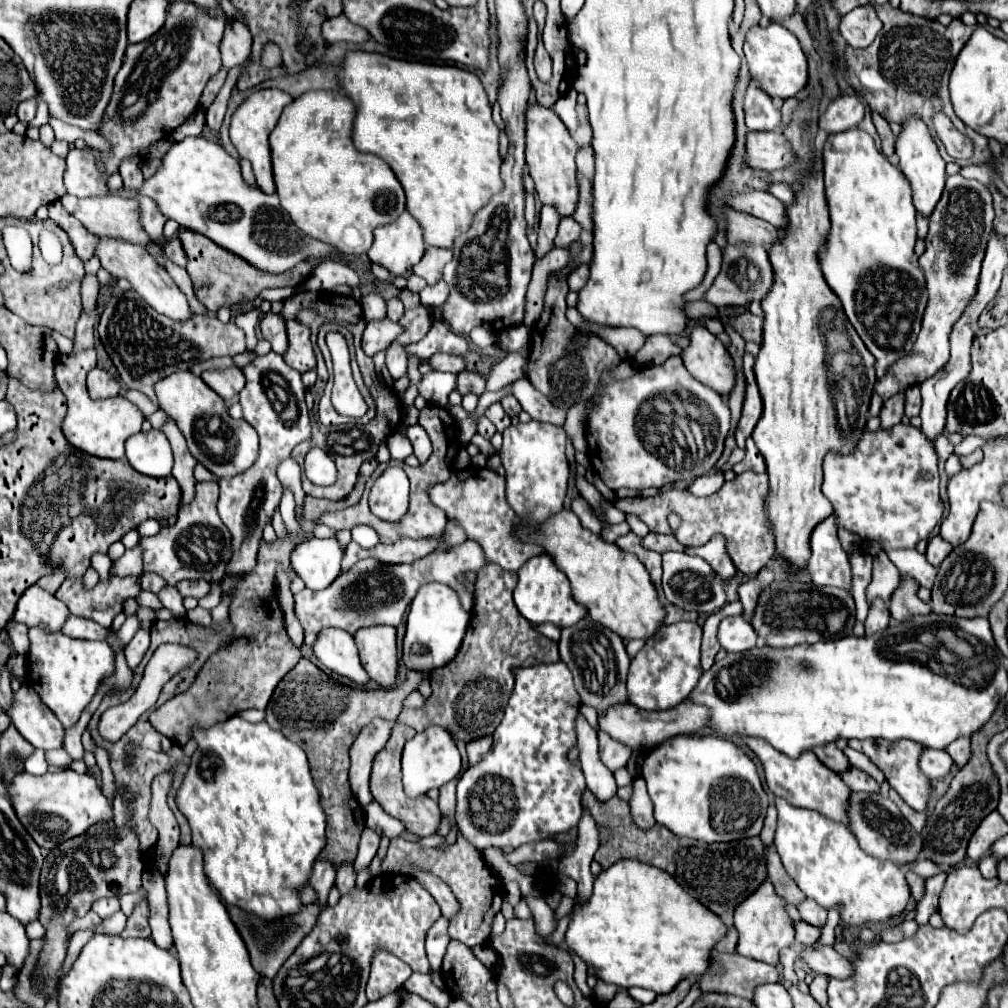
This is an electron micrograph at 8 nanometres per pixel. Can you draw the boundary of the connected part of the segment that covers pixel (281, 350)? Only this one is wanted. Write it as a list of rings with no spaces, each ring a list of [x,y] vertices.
[[[268,311],[262,319],[262,337],[270,341],[272,351],[278,355],[284,355],[288,349],[288,337],[286,337],[286,325],[284,319],[272,311]]]

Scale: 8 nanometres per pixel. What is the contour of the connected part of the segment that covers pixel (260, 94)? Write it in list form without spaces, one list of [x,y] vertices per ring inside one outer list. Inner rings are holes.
[[[260,89],[254,91],[232,115],[230,121],[230,141],[236,147],[242,159],[248,159],[256,177],[258,189],[264,193],[274,193],[274,177],[272,177],[272,163],[270,163],[270,145],[268,135],[276,127],[282,109],[292,101],[292,97],[280,89]]]

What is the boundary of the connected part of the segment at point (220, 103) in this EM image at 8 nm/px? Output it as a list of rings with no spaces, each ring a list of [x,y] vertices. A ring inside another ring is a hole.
[[[234,67],[234,69],[228,71],[228,79],[226,79],[224,87],[222,87],[220,93],[216,95],[214,103],[206,109],[206,125],[208,125],[208,129],[210,129],[214,135],[218,135],[218,131],[220,131],[220,125],[222,125],[222,119],[224,119],[224,113],[226,113],[226,103],[228,103],[228,97],[230,97],[232,87],[234,87],[236,81],[238,81],[240,71],[242,71],[242,67]]]

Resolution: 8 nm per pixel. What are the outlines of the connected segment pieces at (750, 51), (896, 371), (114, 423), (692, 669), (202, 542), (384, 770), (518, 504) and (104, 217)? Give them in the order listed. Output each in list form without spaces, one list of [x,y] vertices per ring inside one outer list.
[[[770,23],[768,27],[760,25],[750,27],[744,41],[744,55],[748,61],[750,79],[758,83],[758,87],[766,91],[770,97],[780,97],[780,99],[794,97],[808,81],[808,65],[802,47],[798,39],[780,23]]]
[[[950,175],[946,179],[946,187],[944,193],[934,209],[934,213],[930,215],[930,231],[926,237],[926,251],[924,255],[920,255],[920,269],[924,271],[926,277],[926,289],[928,289],[928,305],[924,309],[924,317],[922,317],[922,329],[918,333],[918,339],[914,343],[914,349],[898,359],[888,371],[886,377],[878,379],[874,385],[874,391],[886,401],[896,393],[906,391],[910,385],[920,385],[922,381],[926,381],[930,375],[938,373],[938,369],[942,369],[942,365],[946,365],[946,361],[950,359],[950,333],[958,321],[958,317],[962,317],[962,313],[966,313],[970,301],[974,299],[974,293],[978,291],[978,277],[980,277],[980,269],[982,269],[982,257],[986,253],[986,243],[988,237],[992,233],[992,221],[994,221],[994,209],[992,209],[992,195],[990,189],[974,179],[964,179],[960,175]]]
[[[94,349],[82,351],[74,357],[60,357],[58,359],[56,381],[68,399],[68,413],[62,423],[62,431],[64,431],[66,441],[84,453],[90,453],[90,455],[102,457],[102,459],[120,459],[120,457],[124,457],[126,439],[140,431],[144,415],[136,405],[132,405],[122,395],[110,397],[110,399],[96,399],[96,401],[88,397],[86,376],[96,365],[97,354]]]
[[[674,623],[662,625],[658,633],[646,641],[646,645],[636,653],[630,663],[628,673],[628,693],[630,703],[646,711],[666,711],[678,705],[696,687],[702,667],[700,667],[700,639],[702,627],[698,623]]]
[[[206,481],[196,485],[196,497],[190,505],[182,505],[178,521],[174,525],[162,525],[154,537],[140,539],[144,549],[144,571],[158,573],[168,585],[176,585],[182,579],[204,579],[208,583],[222,581],[226,565],[232,557],[230,531],[222,525],[218,513],[218,483]]]
[[[394,721],[394,729],[392,729],[392,735],[390,735],[386,747],[380,753],[376,753],[376,757],[374,757],[372,773],[370,773],[370,791],[386,813],[390,813],[392,817],[408,823],[408,829],[412,833],[416,833],[420,837],[428,837],[428,835],[436,833],[436,827],[440,823],[438,803],[434,799],[430,799],[428,795],[426,797],[416,797],[416,799],[406,797],[406,793],[402,789],[402,781],[400,781],[400,753],[402,753],[404,743],[414,735],[416,735],[416,731],[412,727],[402,725],[400,721]]]
[[[540,421],[518,423],[504,431],[500,457],[506,469],[506,499],[518,517],[546,521],[562,509],[570,472],[565,454],[566,440],[563,427]]]
[[[64,195],[62,201],[64,209],[72,213],[90,233],[94,235],[108,235],[108,237],[120,237],[124,241],[136,241],[138,245],[146,245],[150,237],[144,233],[144,229],[138,223],[138,205],[132,199],[126,197],[116,197],[116,195],[102,195],[102,197],[70,197]]]

